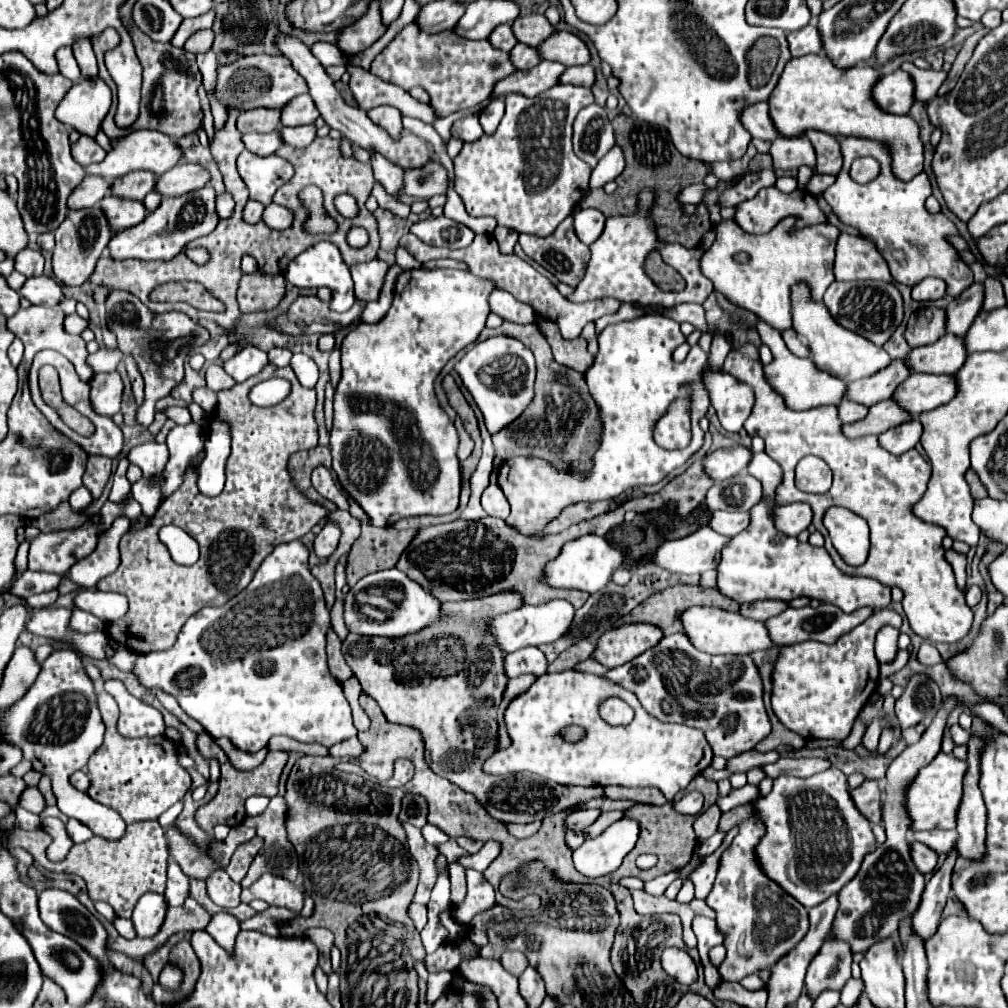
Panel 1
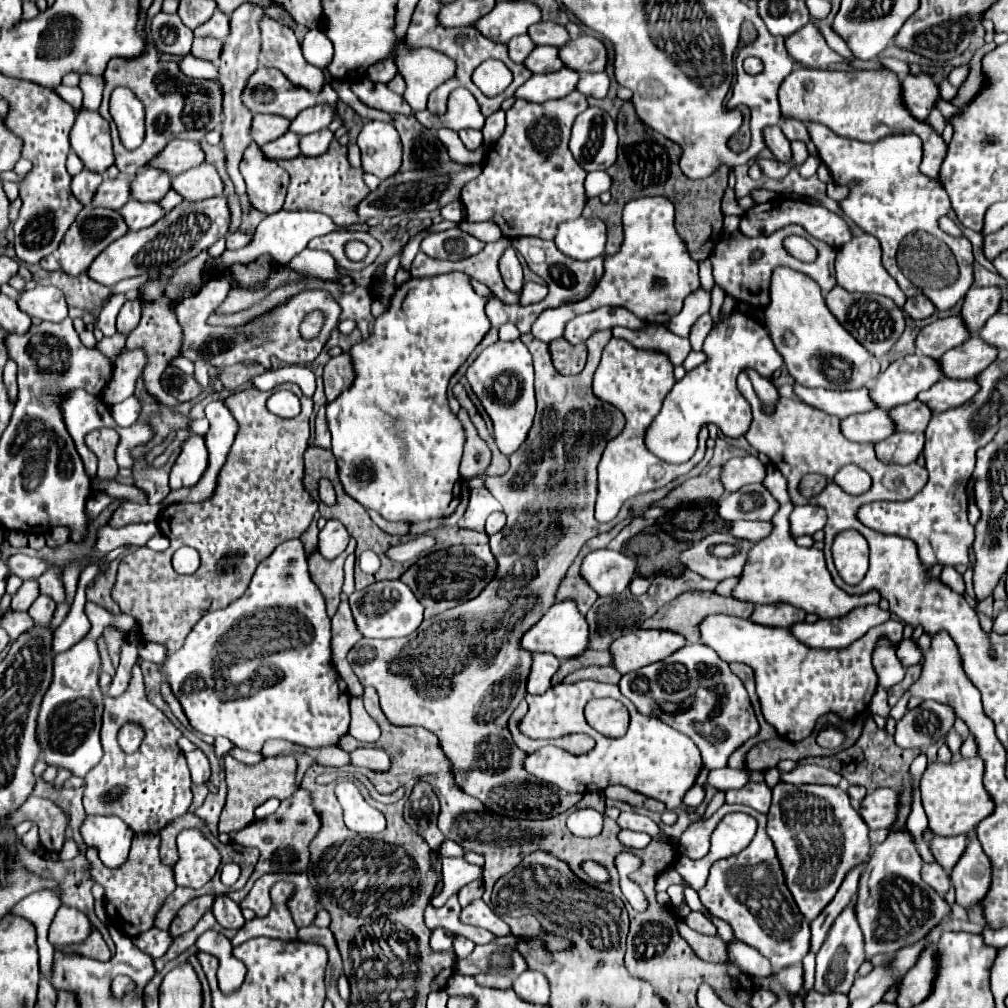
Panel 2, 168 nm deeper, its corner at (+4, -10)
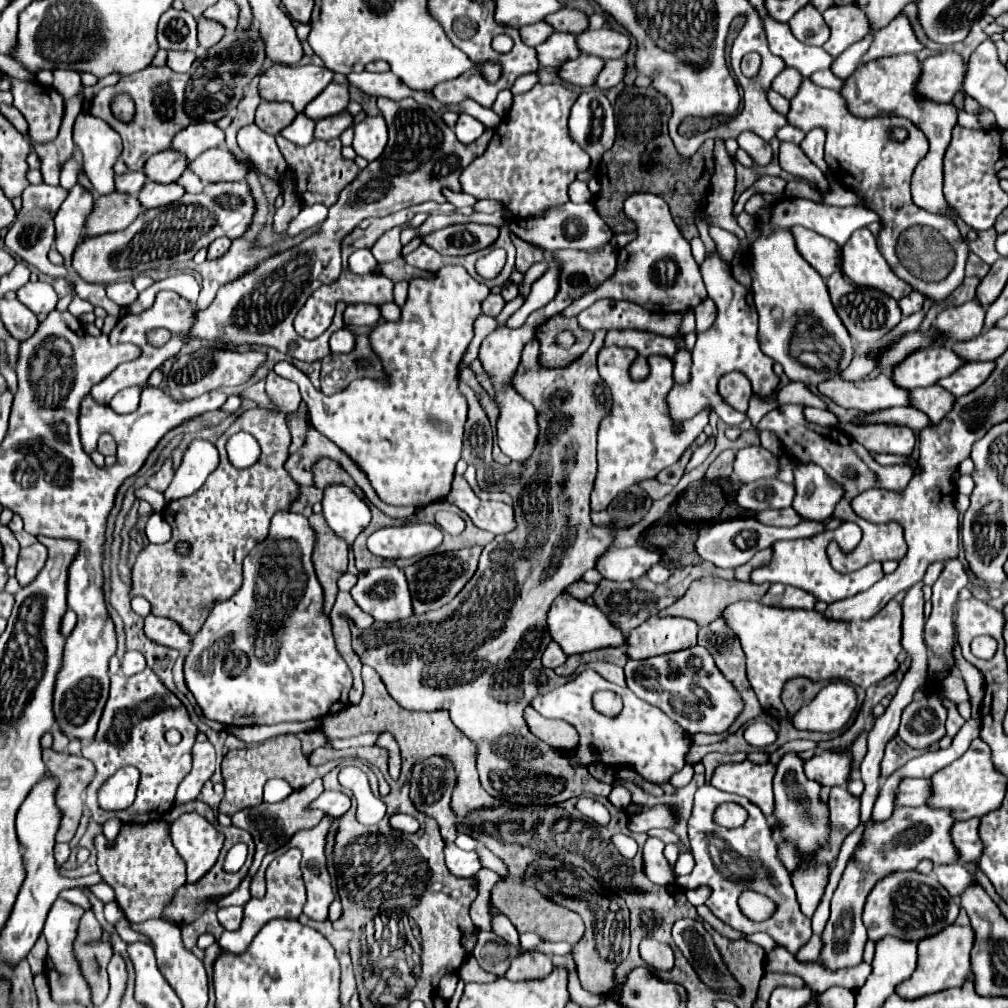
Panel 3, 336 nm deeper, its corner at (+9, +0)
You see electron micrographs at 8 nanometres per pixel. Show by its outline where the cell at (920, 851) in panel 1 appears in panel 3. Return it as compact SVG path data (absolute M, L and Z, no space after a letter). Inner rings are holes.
M949 864L945 868L933 868L933 876L945 886L951 896L961 896L969 886L973 886L971 874L961 864Z

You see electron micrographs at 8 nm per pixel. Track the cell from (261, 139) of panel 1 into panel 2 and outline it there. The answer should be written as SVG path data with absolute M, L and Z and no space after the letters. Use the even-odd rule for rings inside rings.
M286 132L284 136L276 138L274 142L268 142L262 146L262 152L268 160L272 162L280 162L280 160L290 160L290 158L296 158L300 156L300 150L298 150L298 134L294 132Z

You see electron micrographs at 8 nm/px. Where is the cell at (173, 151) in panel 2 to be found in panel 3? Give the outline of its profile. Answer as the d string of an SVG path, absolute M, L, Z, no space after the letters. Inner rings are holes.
M215 122L191 124L189 128L181 130L173 138L173 144L171 144L171 148L185 152L185 156L189 156L189 160L195 160L201 152L215 148L215 146L225 146L225 132ZM189 140L195 140L195 142L189 144Z

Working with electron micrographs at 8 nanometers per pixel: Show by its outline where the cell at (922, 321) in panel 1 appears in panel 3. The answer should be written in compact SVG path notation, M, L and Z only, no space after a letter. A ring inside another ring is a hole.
M965 302L961 306L953 306L943 310L933 328L937 332L949 332L955 340L971 340L981 334L983 328L983 318L985 318L985 308L977 302Z

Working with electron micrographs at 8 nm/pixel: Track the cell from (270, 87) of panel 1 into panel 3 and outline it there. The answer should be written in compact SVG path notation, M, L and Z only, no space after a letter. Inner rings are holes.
M273 64L265 70L259 82L259 94L263 100L291 102L297 112L303 112L305 106L317 98L333 80L333 72L325 66L315 64Z

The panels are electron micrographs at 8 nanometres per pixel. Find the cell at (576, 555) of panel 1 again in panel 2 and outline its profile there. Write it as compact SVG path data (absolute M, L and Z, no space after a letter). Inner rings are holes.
M594 550L582 560L580 576L598 596L614 596L624 592L636 576L636 562L622 552Z

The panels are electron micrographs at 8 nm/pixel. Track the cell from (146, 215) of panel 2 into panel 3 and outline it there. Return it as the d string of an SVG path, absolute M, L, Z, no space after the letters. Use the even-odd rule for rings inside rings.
M149 182L145 184L145 188L137 194L137 198L141 200L143 208L159 208L165 204L171 204L175 200L179 200L185 194L185 188L179 184L159 184L159 182Z

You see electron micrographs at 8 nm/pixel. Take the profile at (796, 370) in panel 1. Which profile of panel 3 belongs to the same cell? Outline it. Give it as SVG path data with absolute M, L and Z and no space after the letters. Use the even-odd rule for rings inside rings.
M879 374L873 380L847 382L835 376L819 384L819 392L829 396L833 402L845 408L855 408L863 412L879 412L893 406L911 406L909 390L899 388L891 376Z

